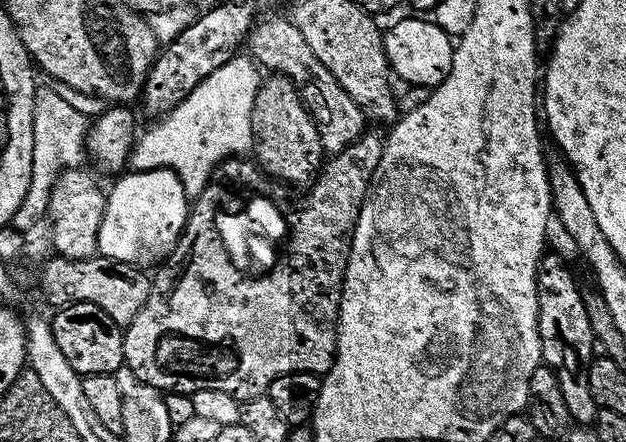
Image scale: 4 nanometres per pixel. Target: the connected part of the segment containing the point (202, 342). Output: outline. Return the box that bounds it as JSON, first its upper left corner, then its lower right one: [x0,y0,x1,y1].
[122,132,384,400]

